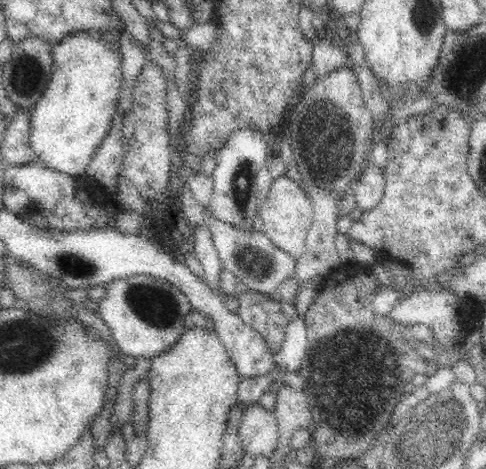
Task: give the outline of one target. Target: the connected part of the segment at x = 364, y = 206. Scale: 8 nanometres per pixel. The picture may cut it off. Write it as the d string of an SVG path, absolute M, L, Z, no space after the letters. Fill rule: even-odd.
M370 163L365 173L359 178L353 196L362 211L376 208L382 200L386 188L384 171L374 163Z

